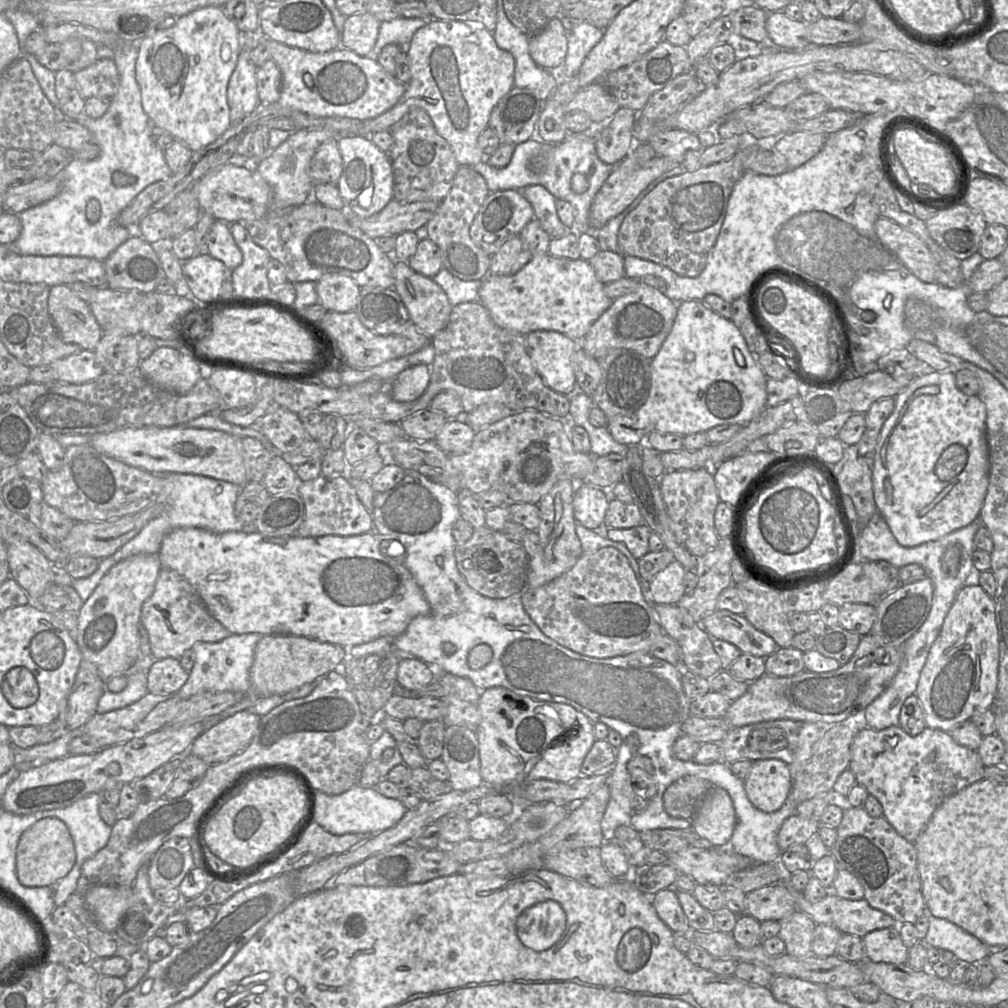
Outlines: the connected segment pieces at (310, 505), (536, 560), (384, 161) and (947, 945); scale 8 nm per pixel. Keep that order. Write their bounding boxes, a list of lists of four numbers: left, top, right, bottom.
[[296,474,372,537],[526,479,583,589],[336,136,393,218],[922,915,992,965]]

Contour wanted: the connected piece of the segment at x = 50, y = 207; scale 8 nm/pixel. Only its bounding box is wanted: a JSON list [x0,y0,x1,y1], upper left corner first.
[5,43,173,261]

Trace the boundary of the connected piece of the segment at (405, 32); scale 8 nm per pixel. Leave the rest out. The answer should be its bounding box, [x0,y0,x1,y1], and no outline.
[367,17,428,60]

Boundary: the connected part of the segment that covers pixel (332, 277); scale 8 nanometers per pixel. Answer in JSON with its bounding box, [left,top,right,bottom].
[316,273,361,311]

